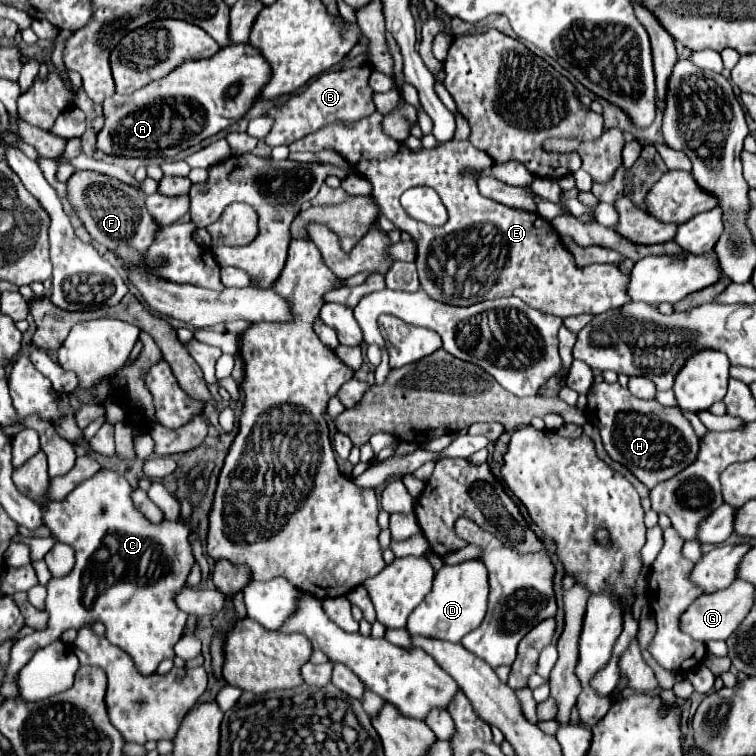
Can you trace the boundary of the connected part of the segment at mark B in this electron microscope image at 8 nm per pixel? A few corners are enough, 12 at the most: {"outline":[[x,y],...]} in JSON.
{"outline":[[369,66],[323,72],[269,110],[269,146],[373,114]]}

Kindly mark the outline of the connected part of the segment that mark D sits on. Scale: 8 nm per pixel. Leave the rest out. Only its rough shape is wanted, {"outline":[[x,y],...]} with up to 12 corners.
{"outline":[[443,566],[407,622],[459,642],[487,612],[487,568]]}

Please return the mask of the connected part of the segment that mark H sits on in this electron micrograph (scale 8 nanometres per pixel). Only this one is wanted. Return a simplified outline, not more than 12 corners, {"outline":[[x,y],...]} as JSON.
{"outline":[[593,384],[585,414],[647,488],[695,462],[679,406]]}

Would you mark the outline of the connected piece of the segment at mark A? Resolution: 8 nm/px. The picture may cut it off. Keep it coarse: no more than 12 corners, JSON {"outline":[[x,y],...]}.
{"outline":[[247,44],[103,102],[97,148],[175,158],[269,82]]}

